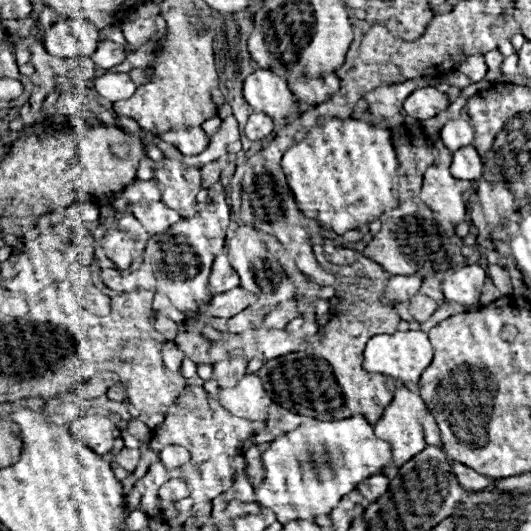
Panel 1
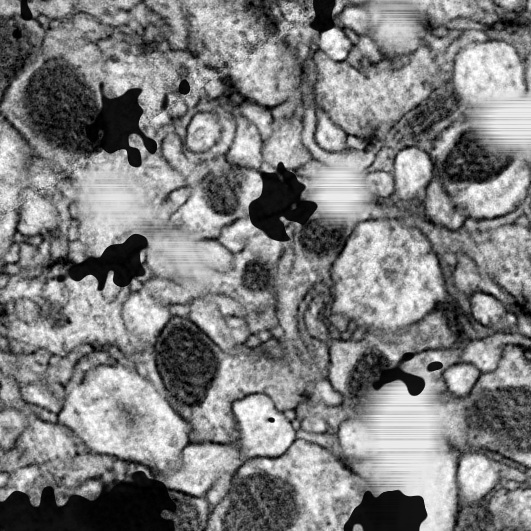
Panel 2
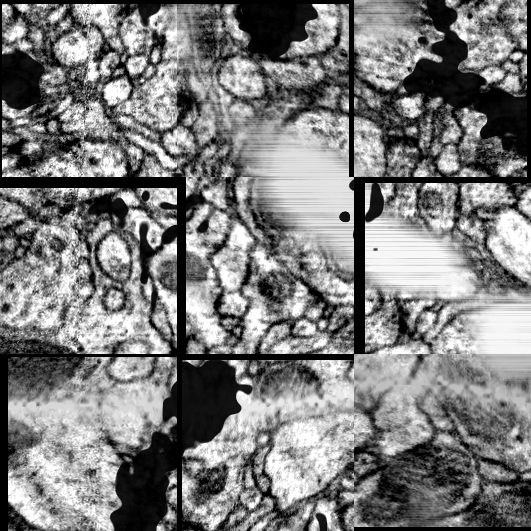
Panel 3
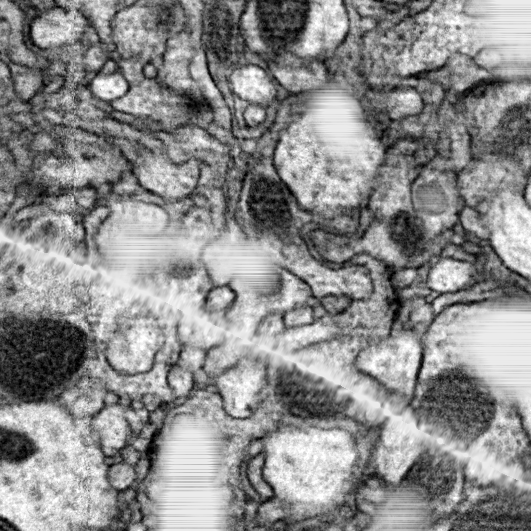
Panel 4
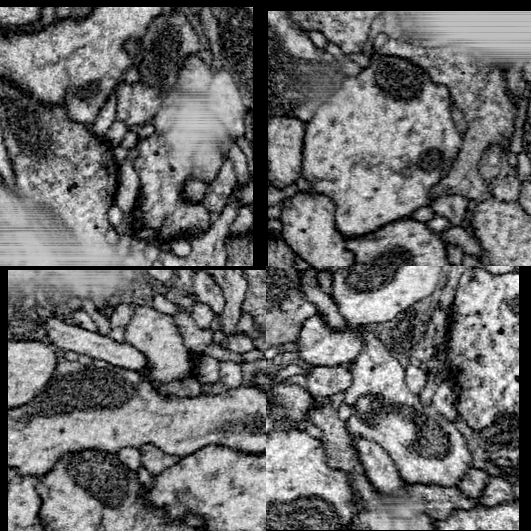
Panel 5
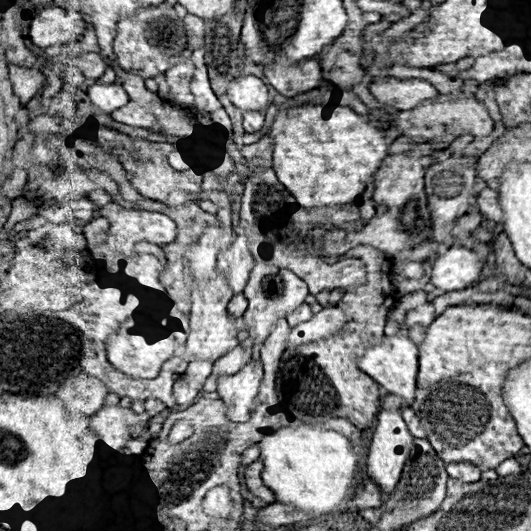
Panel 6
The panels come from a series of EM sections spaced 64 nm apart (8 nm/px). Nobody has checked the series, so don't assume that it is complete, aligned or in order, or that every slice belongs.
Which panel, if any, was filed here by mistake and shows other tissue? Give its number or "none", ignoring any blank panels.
5

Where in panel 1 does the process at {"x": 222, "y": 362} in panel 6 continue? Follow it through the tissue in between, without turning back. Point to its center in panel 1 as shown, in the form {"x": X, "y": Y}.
{"x": 196, "y": 347}

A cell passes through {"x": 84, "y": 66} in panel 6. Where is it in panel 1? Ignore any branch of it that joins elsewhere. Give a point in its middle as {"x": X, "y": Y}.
{"x": 109, "y": 53}

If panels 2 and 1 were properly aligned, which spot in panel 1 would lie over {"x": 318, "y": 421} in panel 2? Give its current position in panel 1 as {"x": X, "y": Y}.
{"x": 425, "y": 306}

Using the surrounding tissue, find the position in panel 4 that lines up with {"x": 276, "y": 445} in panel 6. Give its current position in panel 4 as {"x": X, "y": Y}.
{"x": 276, "y": 441}

